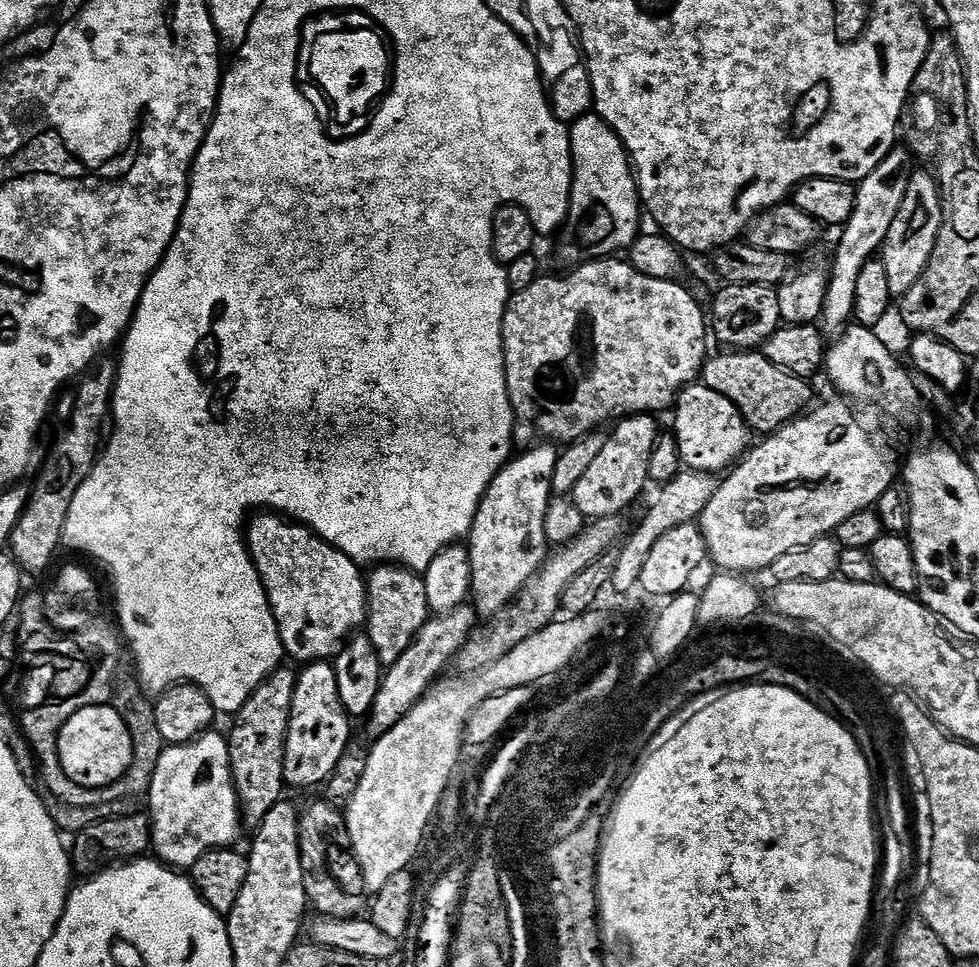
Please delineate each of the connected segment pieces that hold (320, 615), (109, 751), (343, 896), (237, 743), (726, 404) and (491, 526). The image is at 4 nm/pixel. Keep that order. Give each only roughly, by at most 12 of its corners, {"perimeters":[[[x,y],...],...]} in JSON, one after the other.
{"perimeters":[[[271,510],[246,543],[285,653],[337,657],[368,619],[361,565]],[[88,702],[62,726],[66,778],[110,787],[135,758],[116,706]],[[337,805],[300,812],[309,905],[321,916],[359,917],[366,900],[328,873],[324,835],[345,827]],[[281,666],[226,739],[245,825],[286,791],[297,669]],[[703,382],[674,405],[680,459],[724,474],[749,451],[730,398]],[[537,442],[490,482],[466,540],[477,613],[550,555],[560,452]]]}

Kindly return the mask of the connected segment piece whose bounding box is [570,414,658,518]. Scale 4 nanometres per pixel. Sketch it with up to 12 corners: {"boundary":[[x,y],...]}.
{"boundary":[[652,414],[615,425],[570,494],[585,518],[621,515],[649,483]]}

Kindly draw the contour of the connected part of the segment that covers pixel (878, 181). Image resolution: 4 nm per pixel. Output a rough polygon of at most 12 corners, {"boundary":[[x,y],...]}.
{"boundary":[[907,147],[857,185],[830,264],[820,329],[840,339],[861,268],[879,253],[914,171]]}

